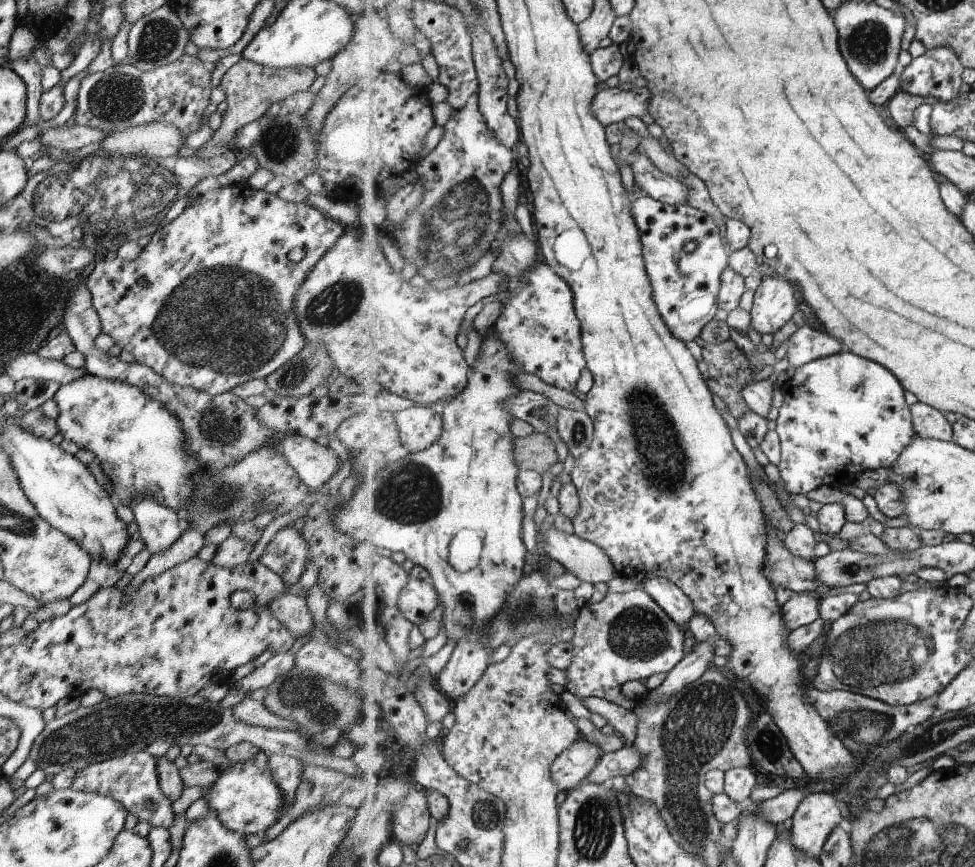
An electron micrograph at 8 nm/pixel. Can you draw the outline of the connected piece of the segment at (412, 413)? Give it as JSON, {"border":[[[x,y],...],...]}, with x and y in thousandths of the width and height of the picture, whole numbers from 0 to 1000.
{"border":[[[426,467],[407,472],[409,510],[418,521],[432,521],[443,516],[455,501],[455,481],[451,471]]]}

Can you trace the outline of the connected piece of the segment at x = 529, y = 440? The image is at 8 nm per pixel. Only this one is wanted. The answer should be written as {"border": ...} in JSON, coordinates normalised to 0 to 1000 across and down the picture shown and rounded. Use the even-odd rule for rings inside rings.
{"border":[[[551,497],[528,505],[529,532],[533,542],[561,544],[571,532],[569,510],[560,499]]]}

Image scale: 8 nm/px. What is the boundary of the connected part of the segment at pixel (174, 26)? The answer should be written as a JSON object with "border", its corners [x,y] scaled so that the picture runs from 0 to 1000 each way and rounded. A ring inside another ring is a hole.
{"border":[[[169,5],[135,28],[128,46],[131,55],[128,68],[130,74],[145,83],[153,83],[158,78],[179,73],[189,62],[188,55],[192,46],[194,46],[193,37],[182,22],[182,16]]]}

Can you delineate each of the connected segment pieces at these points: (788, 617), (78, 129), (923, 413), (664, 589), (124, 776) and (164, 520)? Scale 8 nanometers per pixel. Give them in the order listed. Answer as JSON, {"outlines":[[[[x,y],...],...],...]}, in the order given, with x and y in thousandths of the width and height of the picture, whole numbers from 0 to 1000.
{"outlines":[[[[813,684],[803,698],[803,713],[811,727],[817,727],[826,720],[834,720],[841,710],[843,689],[839,685]]],[[[58,145],[37,157],[42,167],[62,174],[79,173],[90,166],[101,165],[110,153],[105,150],[85,145]]],[[[941,463],[935,467],[937,498],[950,506],[978,507],[978,491],[962,471]]],[[[672,666],[661,672],[661,679],[697,723],[707,723],[715,706],[708,687],[695,674],[682,666]]],[[[156,865],[129,867],[118,874],[90,881],[78,889],[71,909],[114,919],[122,925],[130,938],[136,939],[142,947],[151,948],[155,954],[171,956],[177,948],[178,937],[175,934],[174,925],[163,909],[160,874]]],[[[151,569],[137,576],[132,586],[136,589],[148,632],[155,640],[173,632],[188,612],[182,604],[184,593],[166,585]]]]}

